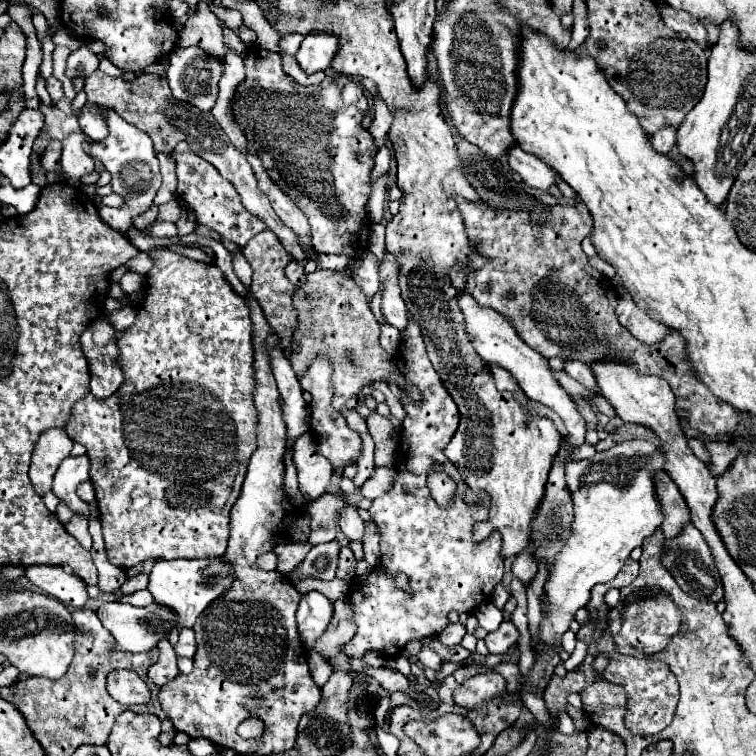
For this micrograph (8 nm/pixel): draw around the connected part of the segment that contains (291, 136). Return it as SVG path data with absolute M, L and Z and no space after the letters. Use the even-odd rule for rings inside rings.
M248 46L244 58L246 78L234 92L232 98L232 114L238 126L248 140L248 150L260 156L262 166L268 170L270 178L296 202L296 206L306 214L316 252L324 254L342 254L342 250L358 258L368 248L368 218L366 218L366 202L370 198L368 174L374 166L374 140L370 132L362 128L362 118L368 110L368 98L364 88L344 74L326 76L316 86L296 84L282 70L282 60L278 54L262 50L258 46Z

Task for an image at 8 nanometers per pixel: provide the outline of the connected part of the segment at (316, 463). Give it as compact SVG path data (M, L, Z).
M310 432L302 434L298 442L294 444L294 464L298 472L298 488L306 500L320 498L332 478L332 466L318 454L318 450L312 444Z

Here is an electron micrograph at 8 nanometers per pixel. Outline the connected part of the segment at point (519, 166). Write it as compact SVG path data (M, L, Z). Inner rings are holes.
M512 146L508 150L508 164L514 172L518 172L522 176L524 184L528 184L532 188L540 188L540 190L548 190L550 186L554 186L554 180L558 176L540 158L524 152L518 146Z

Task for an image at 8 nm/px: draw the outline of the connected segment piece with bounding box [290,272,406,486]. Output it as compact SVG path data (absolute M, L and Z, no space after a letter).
M312 272L308 274L306 286L298 288L294 294L294 306L300 314L300 324L296 330L296 340L300 344L300 352L290 358L290 364L294 366L296 376L300 378L306 374L308 366L316 356L326 356L332 366L332 388L334 388L334 398L332 406L342 412L346 422L350 424L352 430L356 430L362 438L362 450L358 458L358 472L352 478L354 486L362 486L374 472L374 440L368 434L366 422L360 418L356 410L346 410L344 402L354 396L362 386L374 382L374 380L386 380L390 378L398 386L406 386L402 378L398 378L394 370L392 356L386 354L379 344L380 327L376 321L369 303L366 302L366 296L362 290L354 284L352 278L336 272Z

